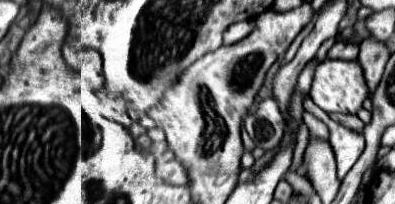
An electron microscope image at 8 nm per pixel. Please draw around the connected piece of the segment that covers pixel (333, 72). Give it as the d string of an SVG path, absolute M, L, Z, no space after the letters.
M325 60L317 66L311 84L311 100L325 110L341 114L357 114L369 90L363 82L363 70L357 62Z

